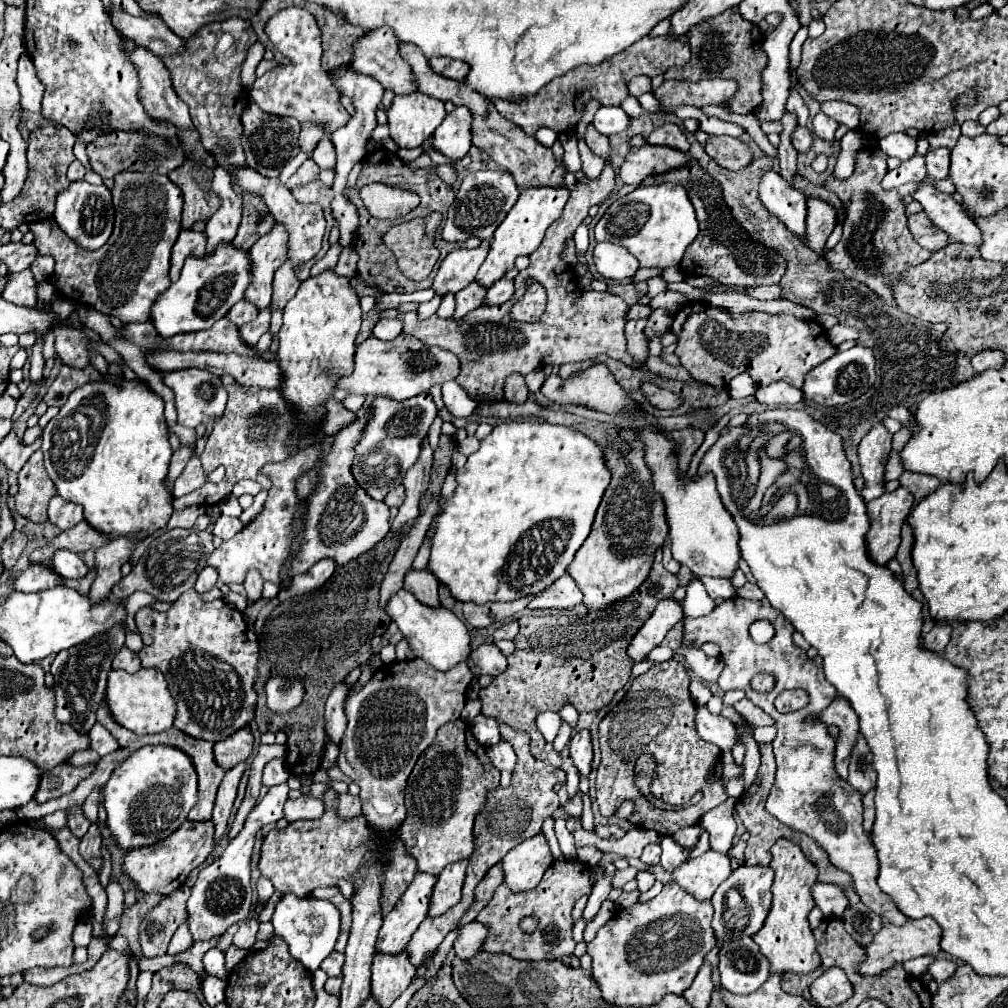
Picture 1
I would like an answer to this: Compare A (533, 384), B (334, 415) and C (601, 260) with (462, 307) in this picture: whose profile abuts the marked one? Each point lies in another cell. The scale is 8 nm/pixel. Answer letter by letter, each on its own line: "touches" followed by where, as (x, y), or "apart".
A: apart
B: apart
C: apart

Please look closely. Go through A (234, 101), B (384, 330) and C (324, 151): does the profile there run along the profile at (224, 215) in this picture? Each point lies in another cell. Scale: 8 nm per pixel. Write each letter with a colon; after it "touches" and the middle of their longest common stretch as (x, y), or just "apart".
A: touches (225, 169)
B: apart
C: apart

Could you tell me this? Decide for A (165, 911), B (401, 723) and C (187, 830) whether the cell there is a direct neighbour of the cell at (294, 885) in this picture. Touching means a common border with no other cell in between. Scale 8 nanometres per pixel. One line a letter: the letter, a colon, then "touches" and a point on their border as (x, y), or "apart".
A: apart
B: touches (376, 831)
C: apart

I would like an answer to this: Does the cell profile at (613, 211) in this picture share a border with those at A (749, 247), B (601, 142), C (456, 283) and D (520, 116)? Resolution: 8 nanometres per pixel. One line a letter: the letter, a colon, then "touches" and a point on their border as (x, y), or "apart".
A: touches (692, 204)
B: apart
C: apart
D: apart

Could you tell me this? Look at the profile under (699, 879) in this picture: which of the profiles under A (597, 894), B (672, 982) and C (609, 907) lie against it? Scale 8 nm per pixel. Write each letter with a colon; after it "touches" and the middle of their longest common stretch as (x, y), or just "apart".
A: apart
B: touches (689, 892)
C: apart

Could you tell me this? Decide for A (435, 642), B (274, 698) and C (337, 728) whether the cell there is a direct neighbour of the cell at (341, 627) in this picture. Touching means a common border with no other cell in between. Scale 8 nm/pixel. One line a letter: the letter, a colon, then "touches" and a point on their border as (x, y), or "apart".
A: touches (387, 614)
B: touches (291, 708)
C: touches (324, 709)

